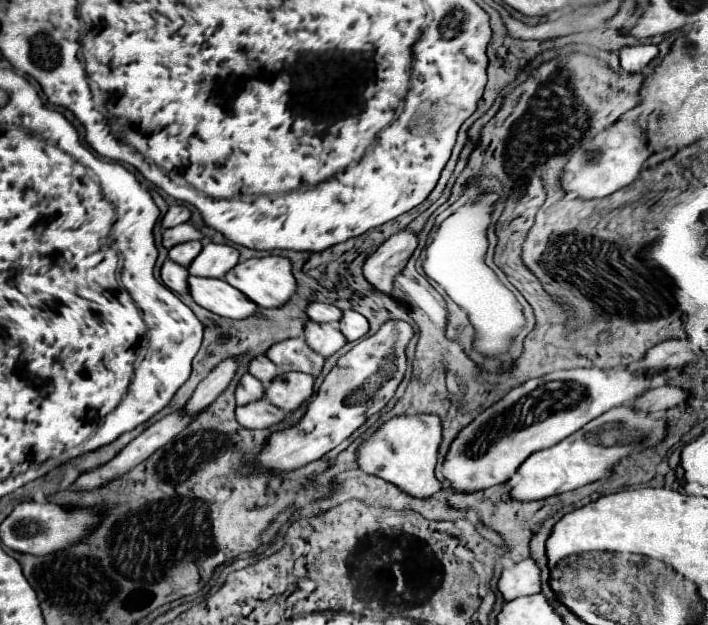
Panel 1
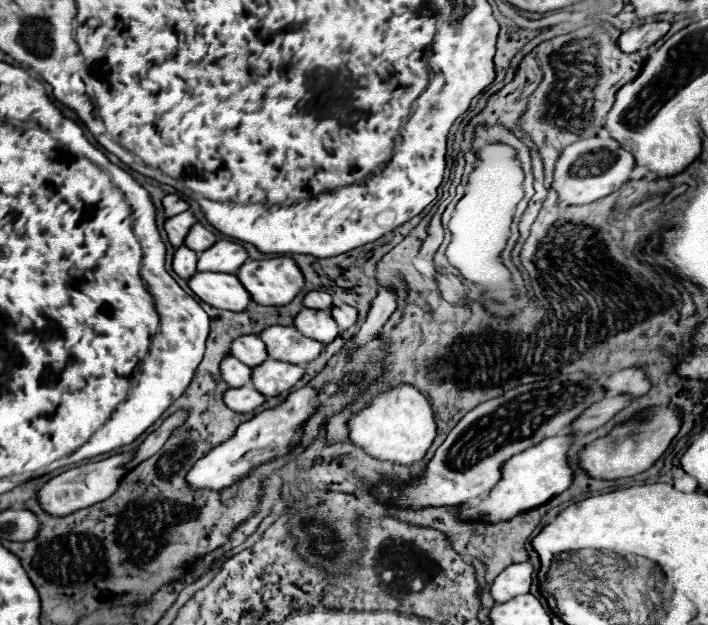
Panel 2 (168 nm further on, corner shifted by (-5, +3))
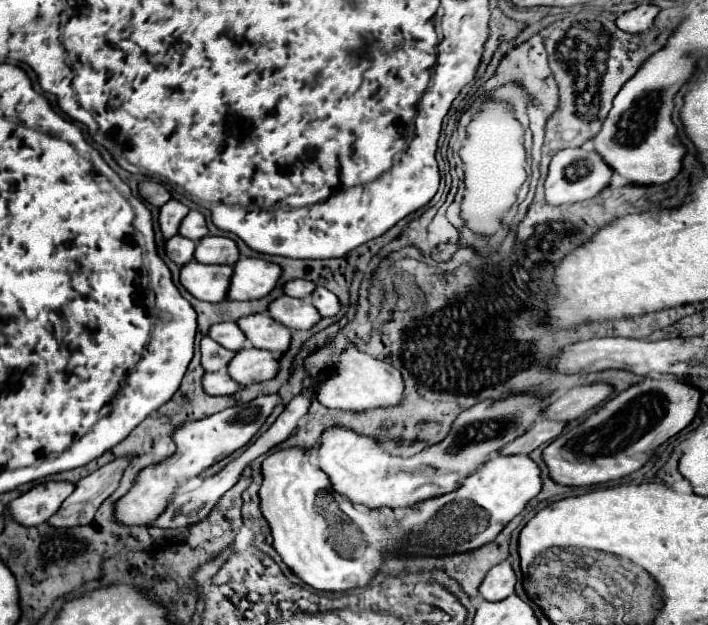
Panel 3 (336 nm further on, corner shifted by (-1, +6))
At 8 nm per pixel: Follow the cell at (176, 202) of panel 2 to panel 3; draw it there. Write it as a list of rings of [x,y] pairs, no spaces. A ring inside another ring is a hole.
[[[144,180],[144,182],[140,182],[140,196],[144,198],[144,200],[148,200],[150,204],[154,204],[154,206],[164,206],[172,196],[170,196],[170,192],[162,186],[162,184],[158,184],[158,182],[152,182],[152,180]]]

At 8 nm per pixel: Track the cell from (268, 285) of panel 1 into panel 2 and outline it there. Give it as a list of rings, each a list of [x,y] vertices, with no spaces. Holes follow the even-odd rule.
[[[272,257],[264,261],[248,259],[236,275],[254,303],[274,301],[262,305],[290,303],[304,287],[304,277],[290,257]]]

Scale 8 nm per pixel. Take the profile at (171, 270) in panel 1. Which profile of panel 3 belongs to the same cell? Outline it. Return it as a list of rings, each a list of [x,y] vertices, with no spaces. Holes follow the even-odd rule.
[[[172,236],[170,240],[166,240],[166,256],[178,266],[186,266],[194,260],[194,248],[196,244],[192,240],[186,240],[184,236]]]

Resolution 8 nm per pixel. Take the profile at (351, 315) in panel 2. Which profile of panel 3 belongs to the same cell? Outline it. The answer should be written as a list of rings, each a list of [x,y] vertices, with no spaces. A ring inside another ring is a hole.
[[[318,286],[316,292],[312,294],[312,304],[324,318],[334,318],[340,312],[340,300],[326,288]]]

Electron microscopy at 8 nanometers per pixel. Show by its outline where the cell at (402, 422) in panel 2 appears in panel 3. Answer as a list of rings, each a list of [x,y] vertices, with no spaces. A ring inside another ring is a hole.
[[[338,334],[332,344],[318,350],[316,354],[306,358],[306,368],[310,374],[314,374],[320,368],[334,368],[336,376],[328,378],[322,388],[316,392],[316,400],[320,400],[324,406],[344,412],[366,412],[374,408],[392,408],[400,404],[404,394],[404,380],[400,370],[396,370],[392,364],[382,362],[378,358],[372,358],[364,352],[360,352],[348,338]]]

